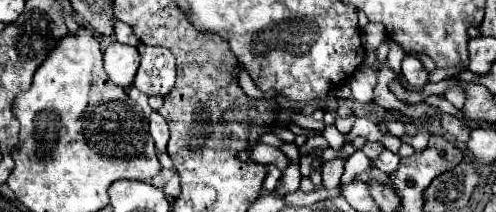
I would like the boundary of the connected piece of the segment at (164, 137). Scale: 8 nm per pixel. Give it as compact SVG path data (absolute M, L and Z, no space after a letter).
M152 112L152 116L150 116L148 120L150 120L150 134L152 134L152 138L154 138L156 150L158 150L158 152L164 152L164 150L166 150L166 144L168 144L168 138L170 138L168 122L166 122L166 118L162 118L158 112Z

